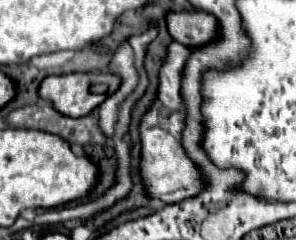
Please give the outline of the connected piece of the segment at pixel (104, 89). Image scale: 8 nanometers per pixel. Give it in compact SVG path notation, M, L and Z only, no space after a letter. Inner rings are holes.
M67 73L67 75L51 75L43 79L39 87L39 95L43 99L53 101L55 109L67 117L83 117L89 115L93 109L97 109L109 95L113 95L121 85L121 77L113 73Z

